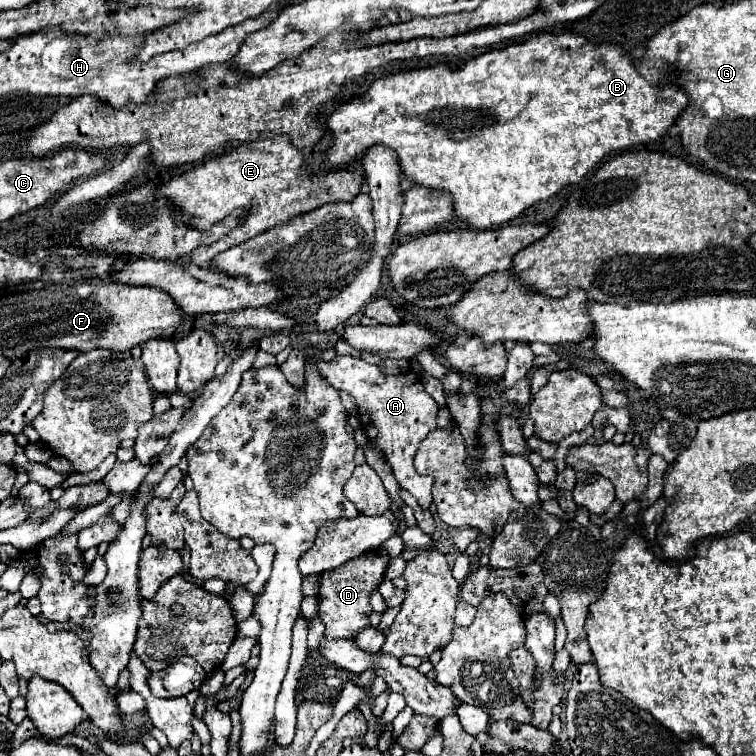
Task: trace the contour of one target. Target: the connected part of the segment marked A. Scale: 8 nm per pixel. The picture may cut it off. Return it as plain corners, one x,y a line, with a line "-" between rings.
336,356
332,362
318,360
318,370
336,390
346,390
356,398
366,436
384,452
398,484
406,488
422,508
428,508
432,504
434,478
420,476
414,470
414,454
422,438
426,438
428,432
436,430
438,404
426,394
420,376
416,376
414,372
386,376
378,366
354,356

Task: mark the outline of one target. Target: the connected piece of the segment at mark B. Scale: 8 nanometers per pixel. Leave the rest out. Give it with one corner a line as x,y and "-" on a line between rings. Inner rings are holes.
562,32
562,34
538,34
522,44
510,44
506,48
494,48
488,50
486,54
478,56
478,58
470,58
464,68
452,70
444,64
440,66
432,66
432,68
420,68
412,70
404,70
404,72
396,72
390,74
386,78
376,80
370,90
360,96
350,100
348,104
342,104
340,108
336,108
328,118
326,118
326,126
332,132
334,144
328,150
328,158
330,164
336,166
344,166
352,160
356,160
358,156
364,156
364,152
374,146
374,144
384,144
390,146
392,150
398,152
400,156
400,166
402,172
410,178
416,180
416,184
420,186
430,186
434,190
448,190
454,198
454,212
458,218
462,218
470,228
476,230
486,230
486,228
494,228
498,224
504,224
516,216
520,216
528,206
540,202
540,200
548,200
554,194
558,194
562,188
572,186
572,184
580,184
582,178
594,170
608,154
630,148
634,144
642,144
642,142
652,142
660,136
666,134
666,130
678,120
680,112
690,104
688,94
674,82
666,82
666,84
650,84
642,78
642,74
636,70
636,58
630,58
624,48
620,48
618,44
594,44
592,40
588,40
586,36
580,34
570,34
570,32

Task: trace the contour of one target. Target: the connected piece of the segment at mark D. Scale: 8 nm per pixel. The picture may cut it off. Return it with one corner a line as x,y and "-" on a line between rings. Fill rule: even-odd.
384,550
364,552
342,566
320,574
320,590
318,590
318,610
320,620
326,624
328,638
352,638
358,630
370,626
370,594
378,590
384,580
390,556

